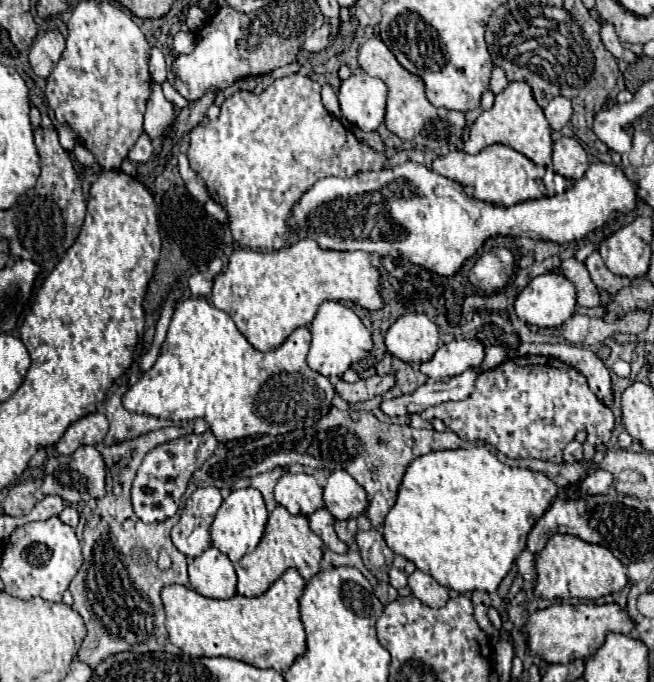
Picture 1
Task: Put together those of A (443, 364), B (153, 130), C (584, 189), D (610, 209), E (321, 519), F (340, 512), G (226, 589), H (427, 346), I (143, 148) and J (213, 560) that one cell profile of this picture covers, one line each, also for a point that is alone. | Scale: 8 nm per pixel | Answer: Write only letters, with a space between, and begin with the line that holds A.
A
B
C D
E
F
G J
H
I

